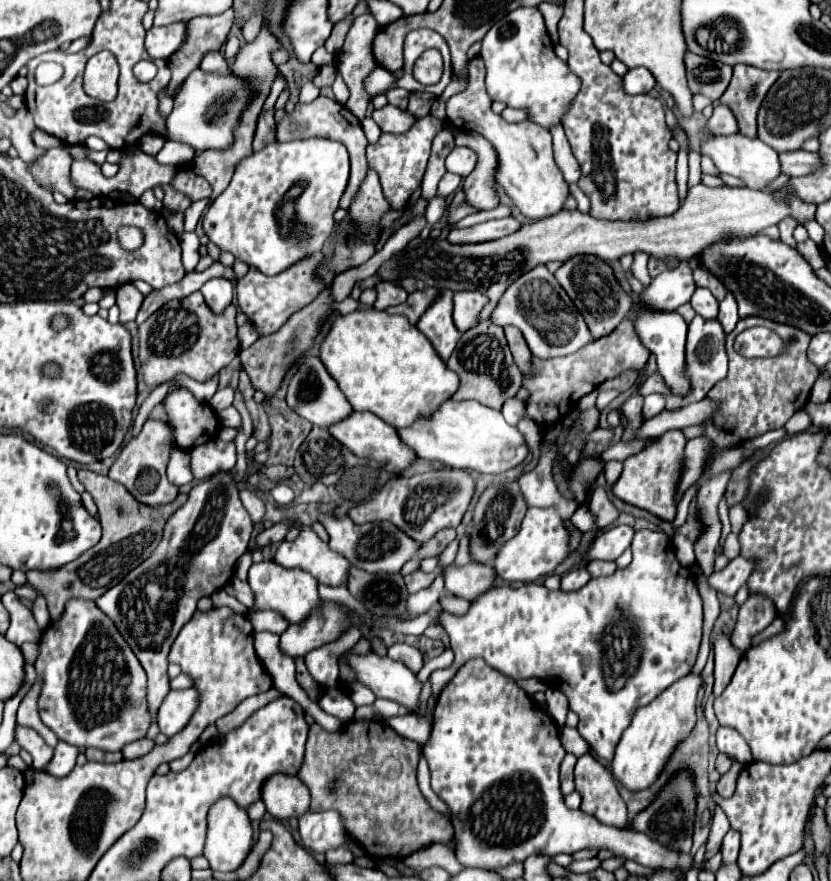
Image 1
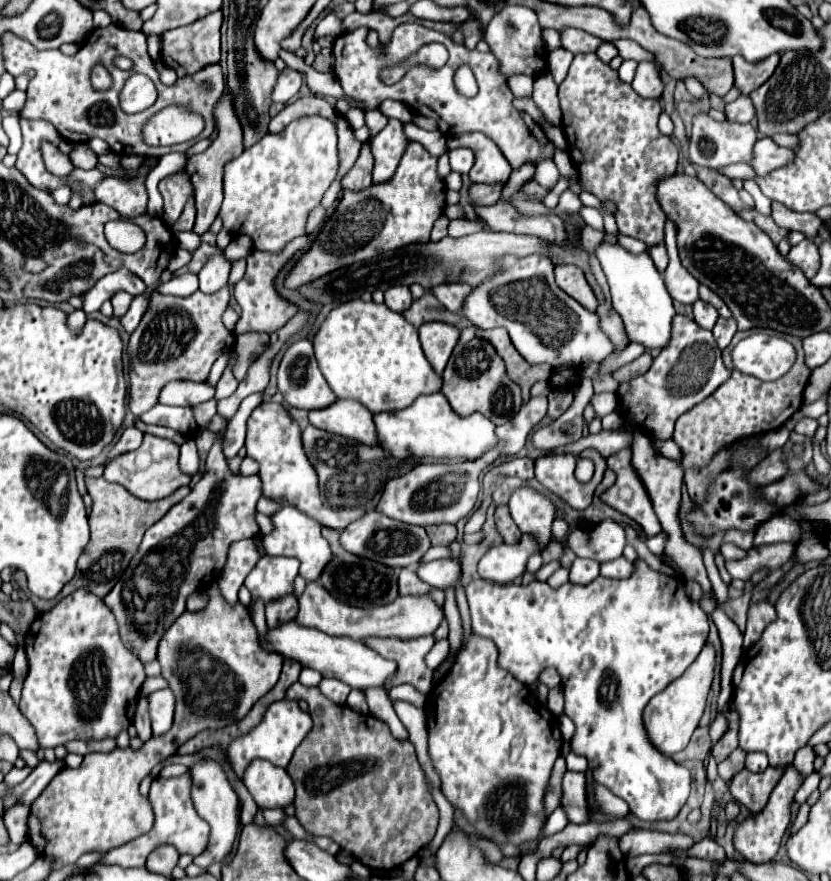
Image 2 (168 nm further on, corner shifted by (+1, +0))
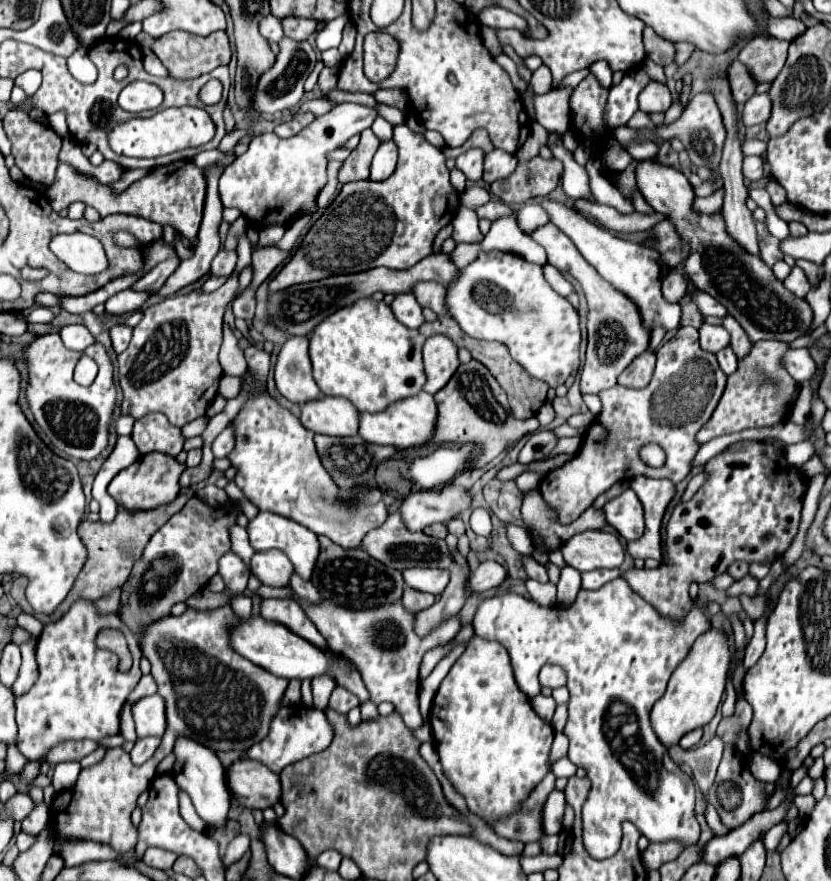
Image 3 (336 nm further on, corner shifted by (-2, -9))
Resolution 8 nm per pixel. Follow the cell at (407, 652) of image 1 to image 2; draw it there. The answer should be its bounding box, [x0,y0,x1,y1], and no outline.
[363,635,435,695]

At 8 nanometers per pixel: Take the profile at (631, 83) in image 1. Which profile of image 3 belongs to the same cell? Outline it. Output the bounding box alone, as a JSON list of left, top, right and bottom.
[638,80,672,114]

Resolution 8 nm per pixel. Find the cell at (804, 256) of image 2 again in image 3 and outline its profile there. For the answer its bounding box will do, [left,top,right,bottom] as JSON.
[784,266,810,298]

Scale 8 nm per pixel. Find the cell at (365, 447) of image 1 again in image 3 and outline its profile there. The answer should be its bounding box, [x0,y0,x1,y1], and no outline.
[300,398,360,436]

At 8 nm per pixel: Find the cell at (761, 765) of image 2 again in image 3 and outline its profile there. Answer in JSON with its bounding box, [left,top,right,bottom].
[750,754,782,782]

